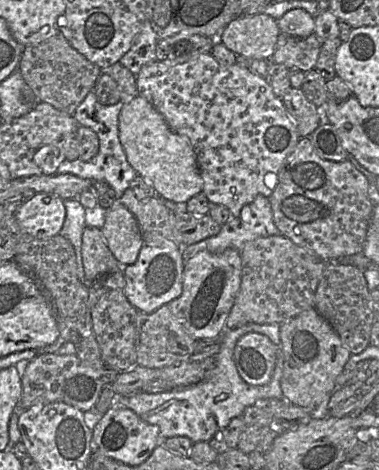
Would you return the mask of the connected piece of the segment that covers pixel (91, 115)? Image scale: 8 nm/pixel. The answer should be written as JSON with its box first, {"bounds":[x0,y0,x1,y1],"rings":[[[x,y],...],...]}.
{"bounds":[56,90,137,199],"rings":[[[91,90],[84,100],[77,106],[74,112],[74,119],[80,126],[92,129],[99,138],[98,153],[88,161],[75,159],[69,161],[64,159],[57,168],[56,174],[73,174],[80,178],[88,179],[93,182],[104,181],[115,191],[116,199],[121,198],[124,191],[130,186],[131,181],[137,176],[136,171],[129,164],[125,151],[119,140],[119,114],[124,103],[130,102],[134,97],[121,92],[121,100],[115,105],[101,104],[94,92]]]}

